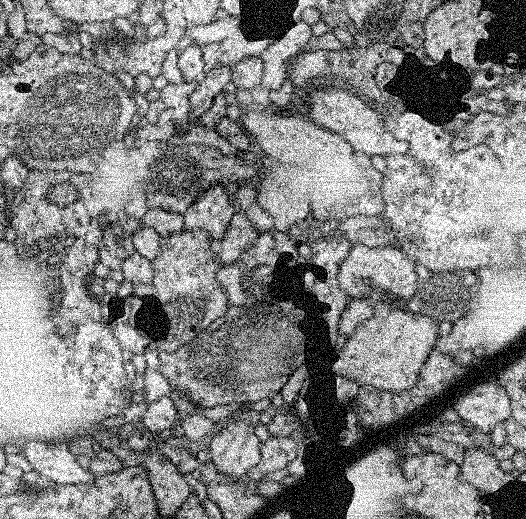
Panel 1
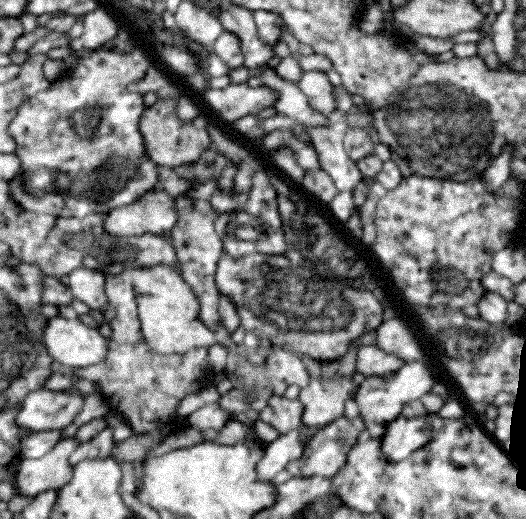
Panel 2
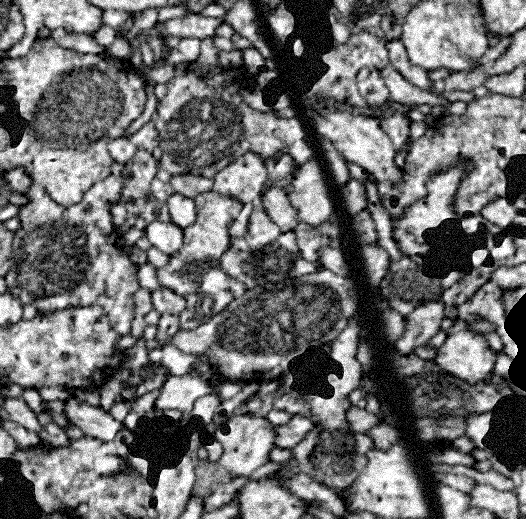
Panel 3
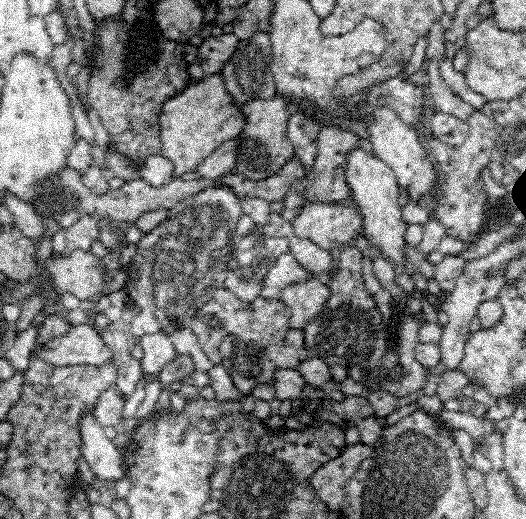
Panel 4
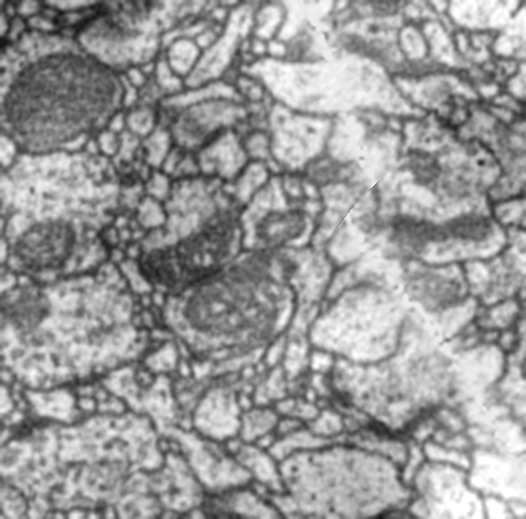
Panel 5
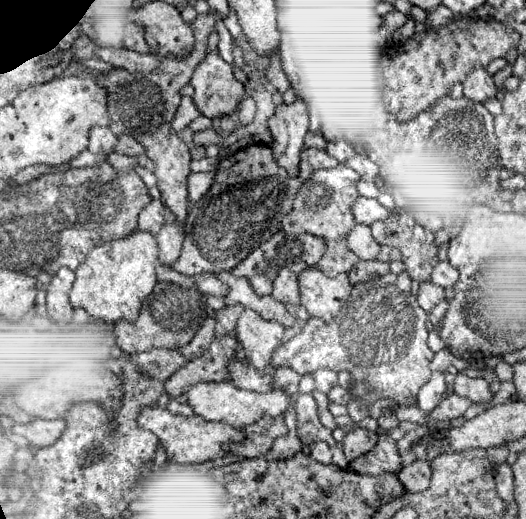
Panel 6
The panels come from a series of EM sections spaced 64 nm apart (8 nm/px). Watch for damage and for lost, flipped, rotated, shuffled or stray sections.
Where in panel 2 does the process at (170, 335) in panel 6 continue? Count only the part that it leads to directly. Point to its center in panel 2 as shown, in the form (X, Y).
(154, 213)

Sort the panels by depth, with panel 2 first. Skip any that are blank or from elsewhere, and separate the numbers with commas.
2, 5, 1, 4, 3, 6

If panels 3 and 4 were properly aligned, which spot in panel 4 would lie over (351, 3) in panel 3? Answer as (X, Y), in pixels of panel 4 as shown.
(525, 152)

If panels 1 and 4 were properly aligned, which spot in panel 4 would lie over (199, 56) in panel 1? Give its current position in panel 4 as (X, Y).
(429, 343)

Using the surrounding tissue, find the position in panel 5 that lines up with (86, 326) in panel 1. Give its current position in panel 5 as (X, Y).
(100, 275)

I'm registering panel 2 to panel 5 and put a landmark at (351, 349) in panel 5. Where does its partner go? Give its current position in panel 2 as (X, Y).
(188, 341)

